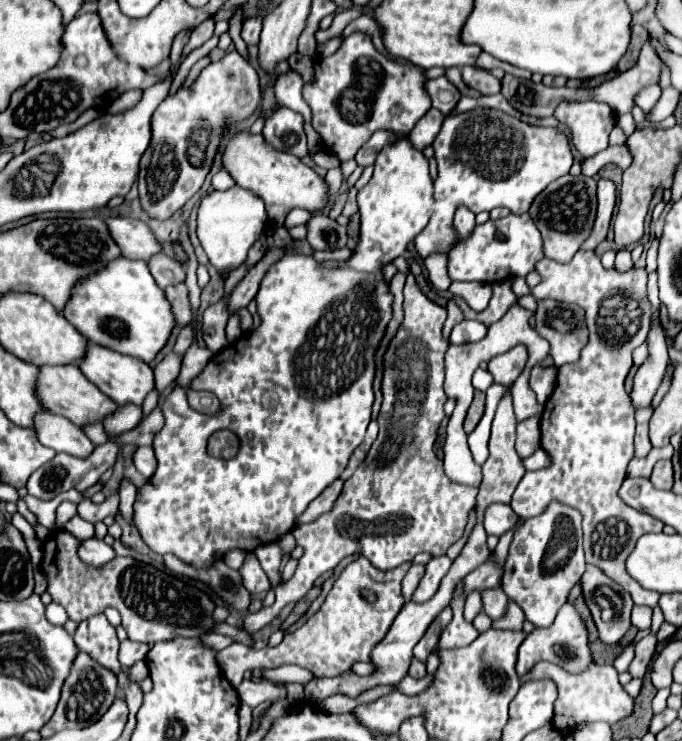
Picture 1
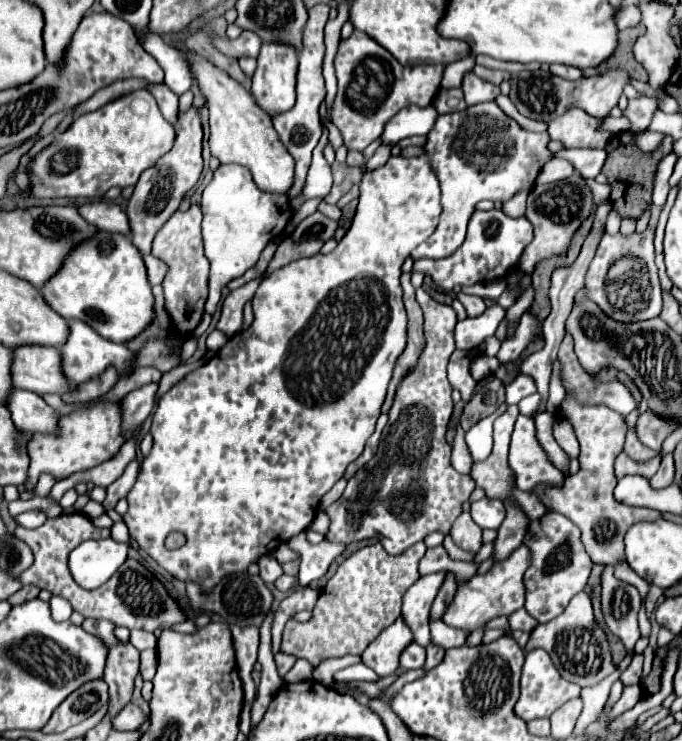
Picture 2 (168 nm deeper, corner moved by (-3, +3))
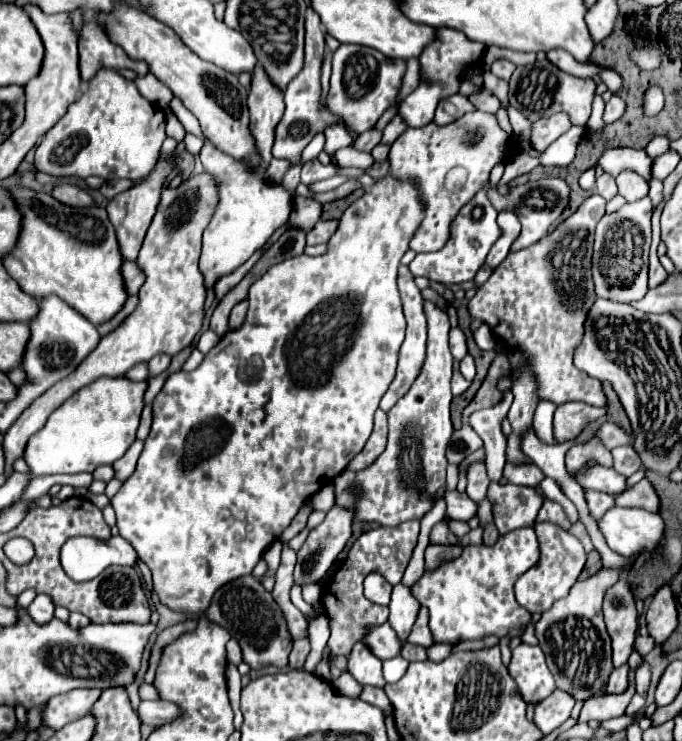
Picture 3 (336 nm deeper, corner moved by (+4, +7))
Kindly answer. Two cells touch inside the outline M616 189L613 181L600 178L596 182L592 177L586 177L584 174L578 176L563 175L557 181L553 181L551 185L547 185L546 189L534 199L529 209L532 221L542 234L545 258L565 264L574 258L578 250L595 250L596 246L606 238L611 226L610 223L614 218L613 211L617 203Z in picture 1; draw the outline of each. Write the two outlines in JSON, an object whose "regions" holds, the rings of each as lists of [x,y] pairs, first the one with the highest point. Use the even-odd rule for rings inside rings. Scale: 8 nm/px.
{"regions":[[[[581,174],[563,175],[534,199],[529,209],[536,228],[542,234],[544,256],[558,263],[569,263],[588,240],[597,214],[597,182]]],[[[600,178],[597,182],[597,214],[591,234],[588,240],[581,246],[581,250],[595,250],[607,236],[610,223],[614,218],[617,201],[616,185],[613,181]]]]}

